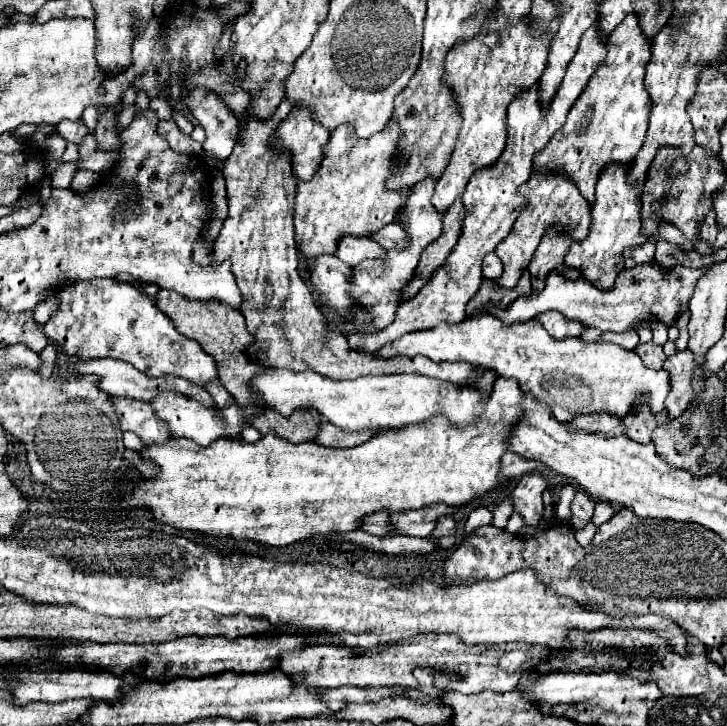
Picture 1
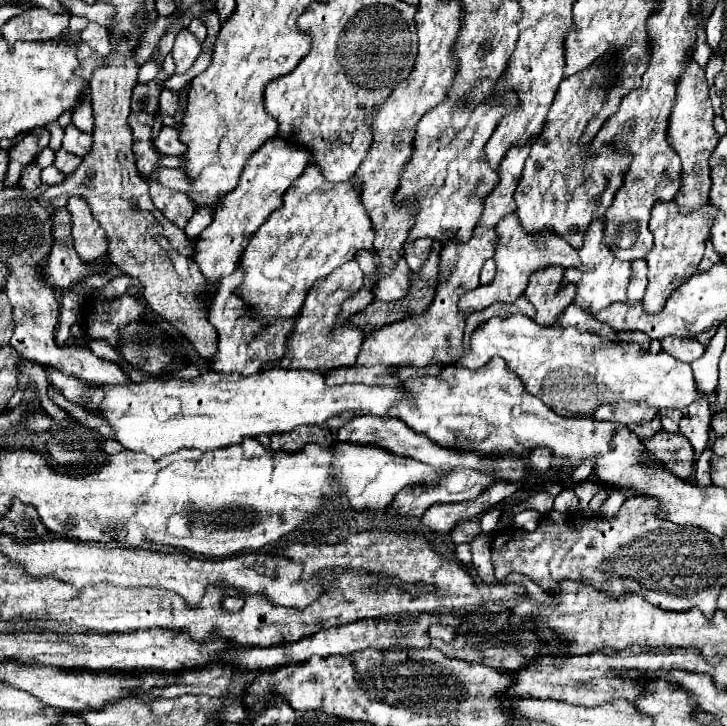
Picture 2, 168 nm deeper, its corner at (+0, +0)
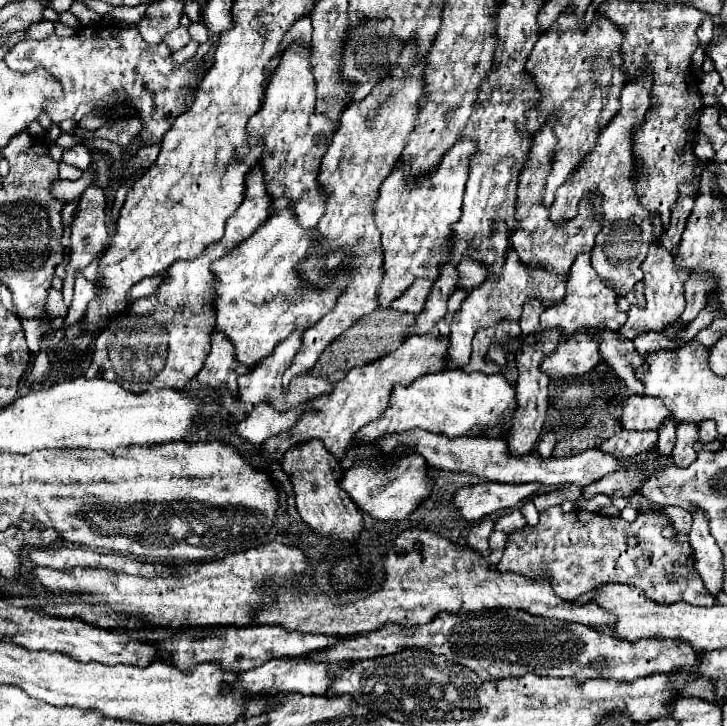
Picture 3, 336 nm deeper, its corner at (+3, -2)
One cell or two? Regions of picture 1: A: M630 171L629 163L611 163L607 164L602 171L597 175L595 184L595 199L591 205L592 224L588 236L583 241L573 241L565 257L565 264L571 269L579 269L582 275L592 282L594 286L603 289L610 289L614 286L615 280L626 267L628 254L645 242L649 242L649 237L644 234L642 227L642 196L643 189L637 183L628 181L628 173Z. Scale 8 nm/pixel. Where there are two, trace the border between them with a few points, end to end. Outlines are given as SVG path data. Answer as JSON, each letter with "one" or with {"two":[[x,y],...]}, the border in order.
{"A":"one"}

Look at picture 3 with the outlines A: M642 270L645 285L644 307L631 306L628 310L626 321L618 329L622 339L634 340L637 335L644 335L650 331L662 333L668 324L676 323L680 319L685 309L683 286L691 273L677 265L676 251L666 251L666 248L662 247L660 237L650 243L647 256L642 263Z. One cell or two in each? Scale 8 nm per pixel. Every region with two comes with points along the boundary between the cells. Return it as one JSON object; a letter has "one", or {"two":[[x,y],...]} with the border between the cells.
{"A":"one"}

